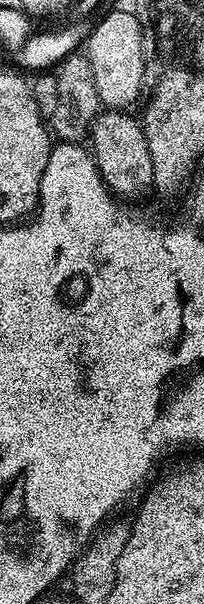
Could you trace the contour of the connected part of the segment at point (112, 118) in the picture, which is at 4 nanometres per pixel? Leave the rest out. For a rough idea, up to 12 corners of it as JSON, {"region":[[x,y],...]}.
{"region":[[101,111],[90,152],[120,199],[153,188],[143,124]]}

